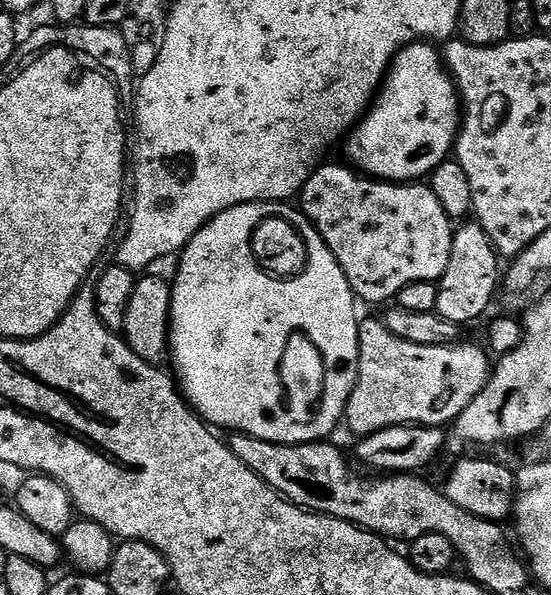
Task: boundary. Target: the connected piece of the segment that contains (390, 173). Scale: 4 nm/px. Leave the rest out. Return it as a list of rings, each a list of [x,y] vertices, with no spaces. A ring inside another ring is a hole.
[[[421,40],[411,42],[405,50],[397,52],[368,113],[357,122],[355,130],[346,139],[347,161],[357,171],[386,182],[414,182],[427,179],[433,170],[449,161],[456,136],[460,133],[462,103],[460,92],[444,65],[441,51],[432,46],[435,45],[431,41]]]

